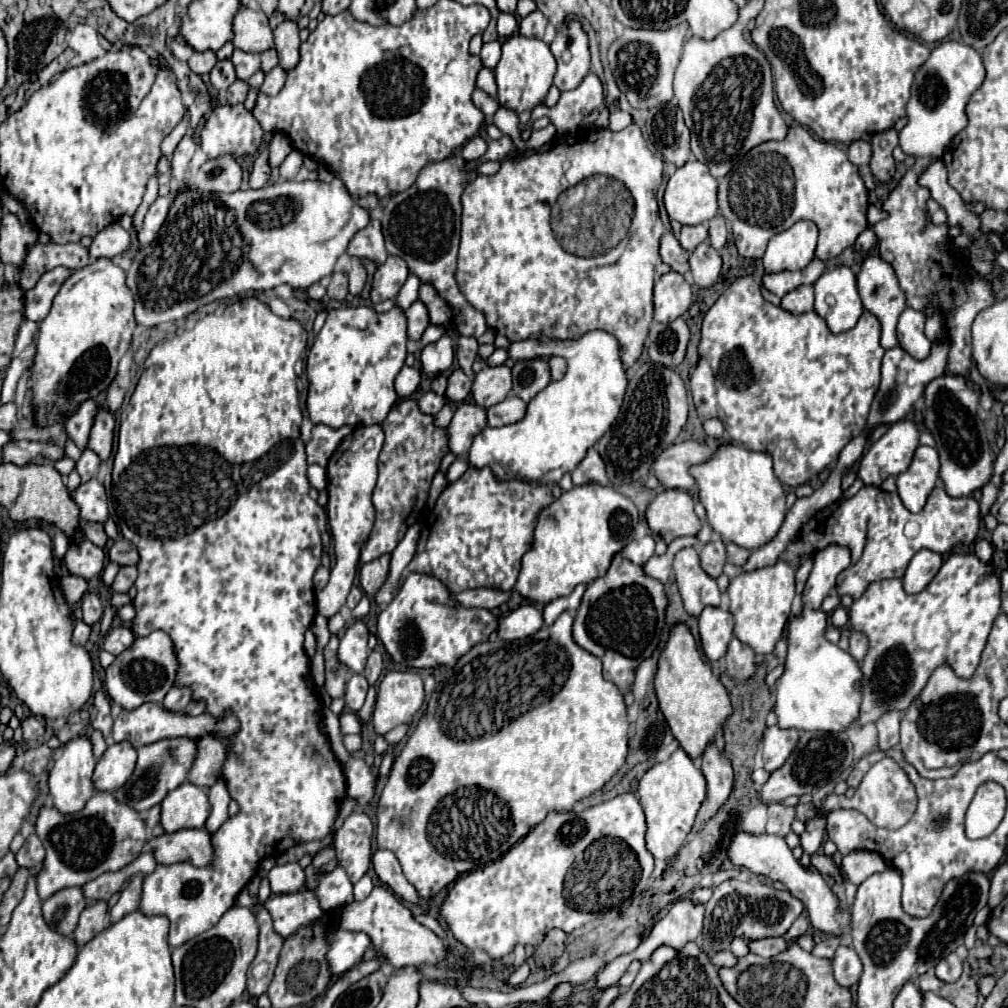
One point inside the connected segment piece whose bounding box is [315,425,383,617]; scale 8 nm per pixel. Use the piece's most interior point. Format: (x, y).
(352, 470)

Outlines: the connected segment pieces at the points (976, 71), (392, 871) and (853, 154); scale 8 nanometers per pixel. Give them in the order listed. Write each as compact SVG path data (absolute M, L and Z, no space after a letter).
M945 41L929 59L921 65L911 87L911 99L907 103L909 123L899 133L899 145L905 155L911 157L933 157L939 159L951 139L967 127L967 101L981 87L985 79L985 67L981 55L959 41Z
M377 849L373 853L373 869L375 869L379 881L385 883L385 885L389 885L393 889L393 893L399 895L401 899L411 901L411 903L417 903L417 905L423 905L423 907L429 905L429 899L419 899L415 887L411 887L407 883L407 879L401 873L399 861L397 861L397 857L391 851Z
M855 141L849 145L847 155L851 159L851 163L855 165L869 165L871 161L871 145L867 141Z

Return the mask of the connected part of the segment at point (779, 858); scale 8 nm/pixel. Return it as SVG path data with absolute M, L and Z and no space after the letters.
M739 833L731 841L731 847L729 847L727 853L729 853L729 859L735 865L743 865L743 867L747 867L753 873L759 873L759 875L769 877L771 881L783 883L791 891L791 895L795 895L799 901L803 901L803 905L807 909L807 915L809 915L809 921L811 921L811 925L815 929L819 929L819 931L823 931L827 935L833 935L833 937L841 937L843 935L843 925L837 919L837 913L839 913L839 899L837 899L837 895L825 883L821 873L817 873L817 871L809 873L799 861L795 861L795 857L793 857L793 853L787 847L783 837Z

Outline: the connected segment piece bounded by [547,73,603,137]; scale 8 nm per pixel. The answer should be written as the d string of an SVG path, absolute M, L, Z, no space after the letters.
M589 73L575 91L563 91L561 99L547 117L551 119L557 137L567 137L577 131L579 123L603 105L603 87L595 73Z

